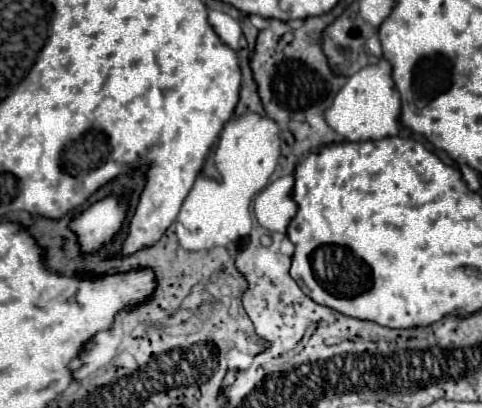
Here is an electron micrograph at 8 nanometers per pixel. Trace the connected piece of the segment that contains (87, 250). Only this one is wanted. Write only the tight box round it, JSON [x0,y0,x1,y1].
[68,194,128,254]

